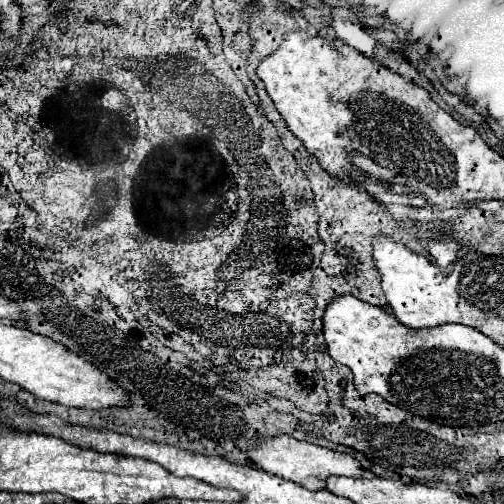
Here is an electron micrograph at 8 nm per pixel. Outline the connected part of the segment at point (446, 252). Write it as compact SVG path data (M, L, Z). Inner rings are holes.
M429 240L429 242L423 242L429 250L429 254L437 260L437 264L441 268L447 268L453 260L455 260L455 254L459 250L459 242L455 240L447 240L447 242L435 242L435 240Z

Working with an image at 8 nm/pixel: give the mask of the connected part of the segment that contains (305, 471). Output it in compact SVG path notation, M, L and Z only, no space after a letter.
M269 436L265 440L259 440L257 444L253 444L253 448L249 448L247 456L257 468L261 468L273 476L291 480L303 488L309 488L309 490L325 488L327 476L359 478L363 474L363 468L359 466L359 462L355 458L351 458L349 454L339 454L339 452L327 450L323 446L301 442L301 440L295 440L289 436Z

